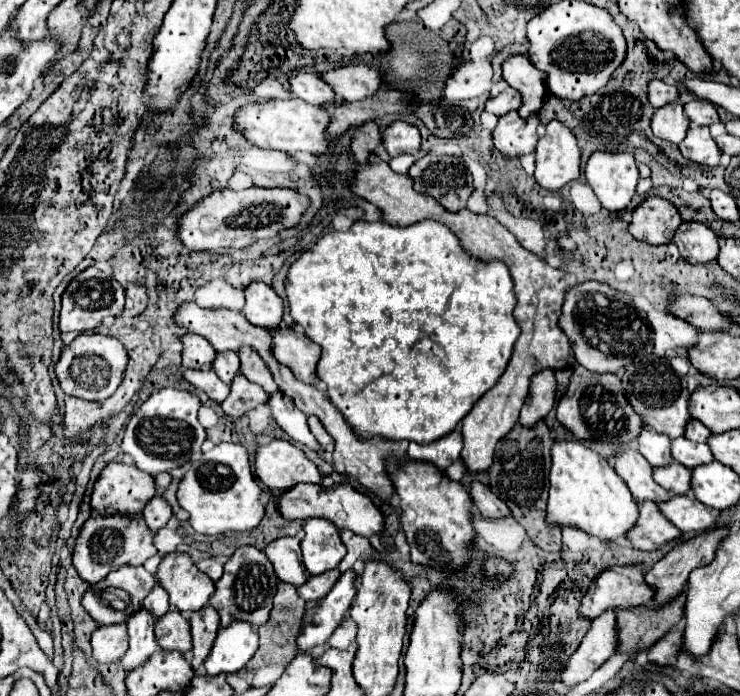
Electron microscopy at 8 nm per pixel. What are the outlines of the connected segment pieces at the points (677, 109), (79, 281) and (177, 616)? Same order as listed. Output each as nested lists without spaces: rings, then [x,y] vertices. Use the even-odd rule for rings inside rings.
[[[671,102],[671,104],[665,104],[655,110],[651,128],[653,128],[655,136],[669,140],[673,144],[679,144],[687,134],[689,120],[685,118],[683,106],[679,102]]]
[[[89,266],[79,276],[75,276],[63,292],[61,312],[59,312],[59,330],[61,332],[79,332],[79,334],[91,332],[93,328],[97,328],[103,322],[103,318],[119,316],[123,312],[123,304],[125,304],[123,286],[117,280],[113,280],[111,276],[105,276],[95,266]]]
[[[169,608],[169,612],[159,618],[159,622],[155,624],[155,636],[163,650],[191,650],[189,620],[175,608]]]

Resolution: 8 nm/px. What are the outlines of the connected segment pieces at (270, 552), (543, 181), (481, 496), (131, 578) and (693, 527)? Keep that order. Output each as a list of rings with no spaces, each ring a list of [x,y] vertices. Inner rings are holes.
[[[277,538],[265,548],[265,554],[271,560],[279,580],[295,586],[301,586],[307,582],[309,574],[301,560],[299,538]]]
[[[559,120],[547,124],[547,132],[539,138],[535,148],[535,180],[545,190],[559,190],[561,186],[579,178],[581,150],[573,132]]]
[[[471,482],[469,484],[469,494],[473,498],[473,504],[483,514],[483,518],[501,518],[501,516],[511,514],[507,504],[499,496],[495,496],[489,486],[485,486],[481,482]]]
[[[123,566],[111,572],[103,582],[89,586],[89,590],[83,594],[83,608],[97,624],[125,622],[131,614],[135,614],[135,610],[143,608],[143,598],[149,594],[155,582],[157,580],[143,566]]]
[[[677,494],[667,502],[659,502],[657,506],[661,514],[681,532],[703,532],[713,528],[719,518],[719,510],[701,504],[689,494]]]

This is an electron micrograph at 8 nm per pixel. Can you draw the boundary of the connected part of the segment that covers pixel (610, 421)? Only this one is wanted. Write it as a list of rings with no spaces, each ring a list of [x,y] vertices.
[[[583,366],[573,368],[567,392],[557,404],[557,420],[565,428],[569,428],[575,434],[575,438],[613,442],[617,446],[631,444],[633,438],[637,438],[639,430],[643,428],[639,414],[635,414],[635,410],[627,402],[627,396],[623,394],[619,378],[611,372],[597,374]]]

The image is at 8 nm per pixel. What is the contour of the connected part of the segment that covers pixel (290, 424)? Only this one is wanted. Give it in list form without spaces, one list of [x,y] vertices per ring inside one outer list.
[[[273,392],[267,400],[267,406],[275,418],[275,422],[295,440],[305,444],[311,450],[317,450],[317,440],[311,434],[309,426],[307,426],[307,418],[303,412],[299,412],[299,408],[291,402],[291,398],[287,398],[281,392]]]

